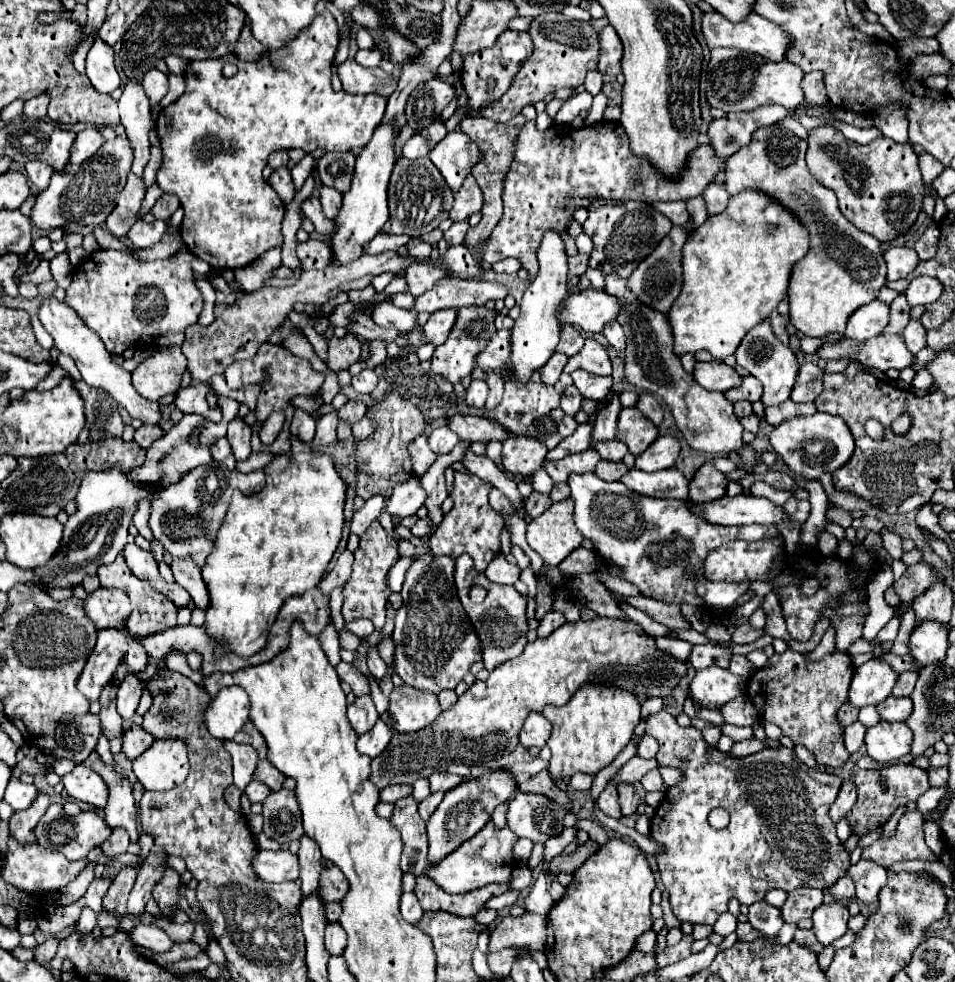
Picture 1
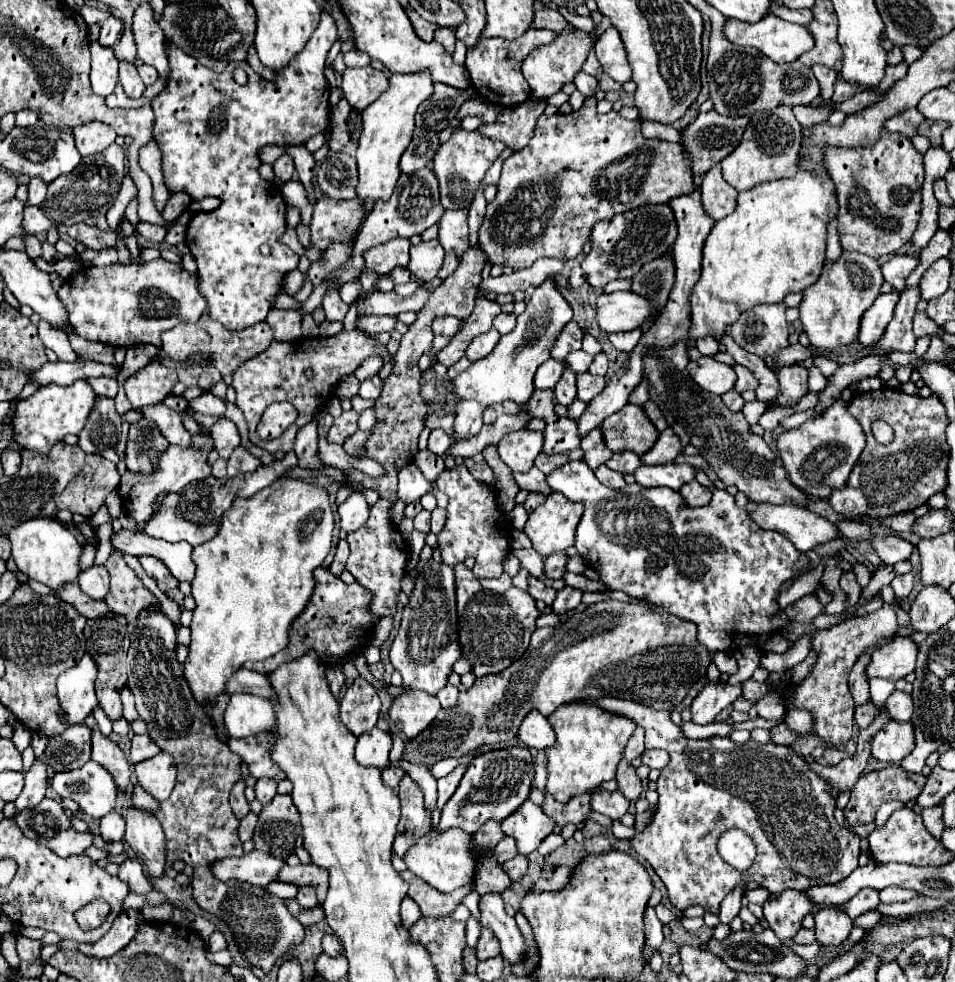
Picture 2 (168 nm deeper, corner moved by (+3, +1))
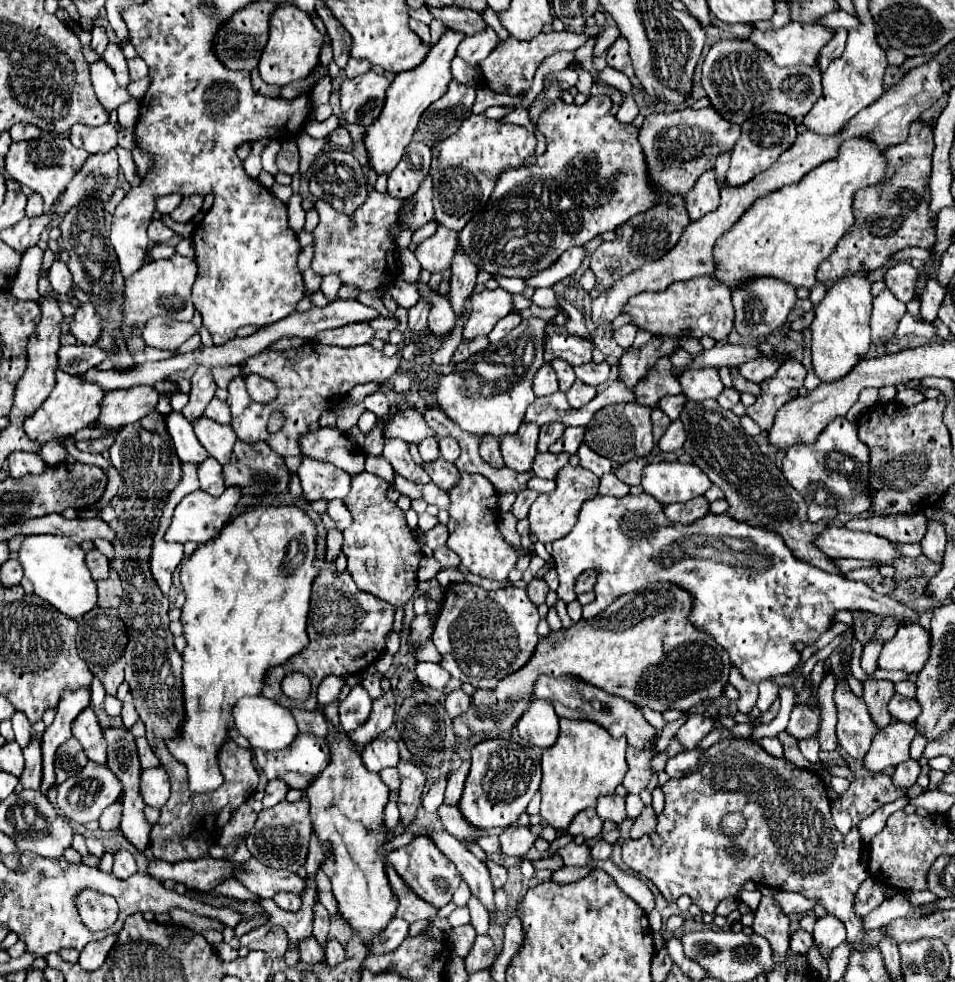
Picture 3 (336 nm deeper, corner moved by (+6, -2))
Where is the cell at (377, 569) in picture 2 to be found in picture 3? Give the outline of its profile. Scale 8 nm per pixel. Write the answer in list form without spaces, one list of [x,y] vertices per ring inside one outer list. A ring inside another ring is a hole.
[[[359,473],[351,479],[351,491],[343,499],[353,513],[353,525],[343,531],[343,553],[347,555],[347,571],[359,589],[391,603],[405,607],[417,591],[417,569],[425,557],[417,533],[407,525],[405,513],[387,499],[387,483],[373,473]]]

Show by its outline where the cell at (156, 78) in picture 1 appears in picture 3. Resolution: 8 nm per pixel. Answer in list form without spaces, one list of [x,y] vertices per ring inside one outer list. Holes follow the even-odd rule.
[[[139,57],[129,59],[129,61],[127,61],[127,67],[129,67],[129,77],[131,77],[131,81],[143,79],[143,77],[147,77],[147,73],[149,73],[145,61],[141,61]]]

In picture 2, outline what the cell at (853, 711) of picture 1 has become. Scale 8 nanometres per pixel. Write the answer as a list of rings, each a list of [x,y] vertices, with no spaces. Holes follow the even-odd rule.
[[[868,650],[868,654],[864,654],[864,658],[860,658],[860,662],[856,662],[856,666],[852,668],[852,674],[850,674],[850,694],[852,694],[856,706],[870,700],[868,684],[864,682],[864,666],[868,662],[870,662],[870,650]]]

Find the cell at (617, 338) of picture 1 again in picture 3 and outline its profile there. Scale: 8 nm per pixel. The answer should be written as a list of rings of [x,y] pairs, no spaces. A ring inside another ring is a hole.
[[[625,325],[625,327],[621,327],[621,329],[615,329],[615,331],[613,331],[613,339],[615,339],[623,349],[627,349],[627,347],[631,347],[631,345],[633,345],[635,333],[637,333],[635,325]]]

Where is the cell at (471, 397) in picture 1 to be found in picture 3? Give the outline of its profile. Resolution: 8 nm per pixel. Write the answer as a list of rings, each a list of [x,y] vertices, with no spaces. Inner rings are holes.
[[[445,437],[445,439],[439,439],[439,451],[441,451],[441,457],[449,463],[455,463],[457,457],[459,457],[459,445],[455,443],[453,437]]]

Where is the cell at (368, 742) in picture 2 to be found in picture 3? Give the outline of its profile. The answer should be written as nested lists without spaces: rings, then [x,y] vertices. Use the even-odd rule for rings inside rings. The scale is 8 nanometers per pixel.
[[[385,735],[377,737],[375,741],[371,741],[363,755],[363,765],[369,769],[369,771],[375,771],[379,773],[381,769],[385,767],[395,767],[399,763],[399,751],[397,751],[397,743]]]

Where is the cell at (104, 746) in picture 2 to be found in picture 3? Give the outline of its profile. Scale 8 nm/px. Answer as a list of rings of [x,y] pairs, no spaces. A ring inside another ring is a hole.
[[[91,707],[83,709],[77,715],[77,719],[73,721],[73,737],[79,739],[85,755],[91,761],[105,763],[107,745],[105,745],[105,739],[103,739],[103,731],[99,727],[99,721],[97,721],[97,717],[95,717]]]

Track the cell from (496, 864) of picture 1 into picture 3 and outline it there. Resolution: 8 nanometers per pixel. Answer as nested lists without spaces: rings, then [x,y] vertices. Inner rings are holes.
[[[419,835],[409,845],[405,845],[401,849],[395,849],[393,853],[389,853],[387,861],[395,867],[395,871],[399,873],[399,877],[409,885],[409,889],[417,897],[421,897],[423,901],[435,905],[437,909],[445,907],[451,901],[455,889],[461,883],[461,875],[457,873],[457,867],[425,835]]]

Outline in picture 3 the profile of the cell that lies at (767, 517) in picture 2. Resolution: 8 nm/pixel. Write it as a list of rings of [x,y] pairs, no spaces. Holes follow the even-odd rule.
[[[829,527],[817,537],[817,547],[833,559],[865,559],[877,561],[883,565],[891,565],[893,561],[901,559],[901,553],[895,549],[895,543],[877,537],[873,533],[863,531],[849,531],[839,527]]]

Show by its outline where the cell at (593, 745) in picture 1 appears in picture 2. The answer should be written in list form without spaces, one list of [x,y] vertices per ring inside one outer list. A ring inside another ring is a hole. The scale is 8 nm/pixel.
[[[568,702],[568,706],[560,706],[560,710],[548,716],[550,726],[556,732],[556,744],[546,748],[548,754],[548,784],[546,790],[558,802],[568,802],[572,794],[592,792],[600,782],[612,780],[616,774],[616,766],[622,758],[622,750],[636,730],[636,722],[610,714],[598,704],[592,702]]]

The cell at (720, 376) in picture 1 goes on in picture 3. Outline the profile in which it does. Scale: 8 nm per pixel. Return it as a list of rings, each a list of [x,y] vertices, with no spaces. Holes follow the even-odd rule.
[[[697,369],[697,371],[685,371],[681,377],[681,389],[683,395],[691,401],[705,401],[705,399],[717,399],[723,391],[723,383],[717,375],[717,369]]]

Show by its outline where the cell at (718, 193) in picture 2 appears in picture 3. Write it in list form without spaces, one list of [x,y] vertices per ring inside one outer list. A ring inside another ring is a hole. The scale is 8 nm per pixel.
[[[725,151],[725,153],[721,153],[721,155],[717,157],[715,169],[717,169],[717,177],[719,177],[719,181],[721,181],[721,187],[725,187],[725,173],[727,173],[727,169],[729,169],[729,159],[731,159],[731,151]]]

